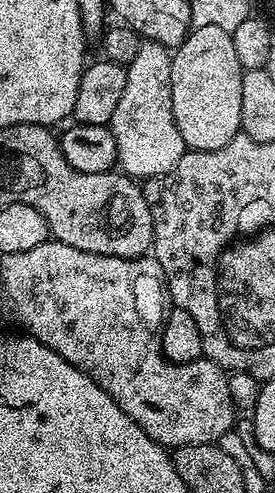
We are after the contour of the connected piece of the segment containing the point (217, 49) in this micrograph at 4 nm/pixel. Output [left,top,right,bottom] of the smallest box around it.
[170,24,244,150]

